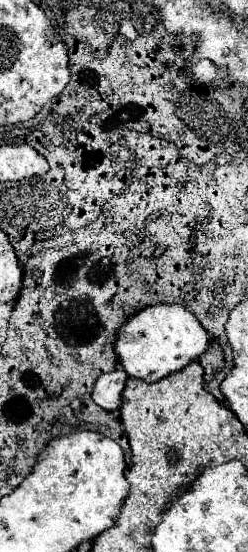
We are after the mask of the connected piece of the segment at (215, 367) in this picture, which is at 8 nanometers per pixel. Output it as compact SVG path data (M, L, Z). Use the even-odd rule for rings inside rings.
M213 341L209 345L209 349L199 357L199 363L201 363L201 367L205 369L207 375L215 375L225 365L225 361L223 361L223 349Z

